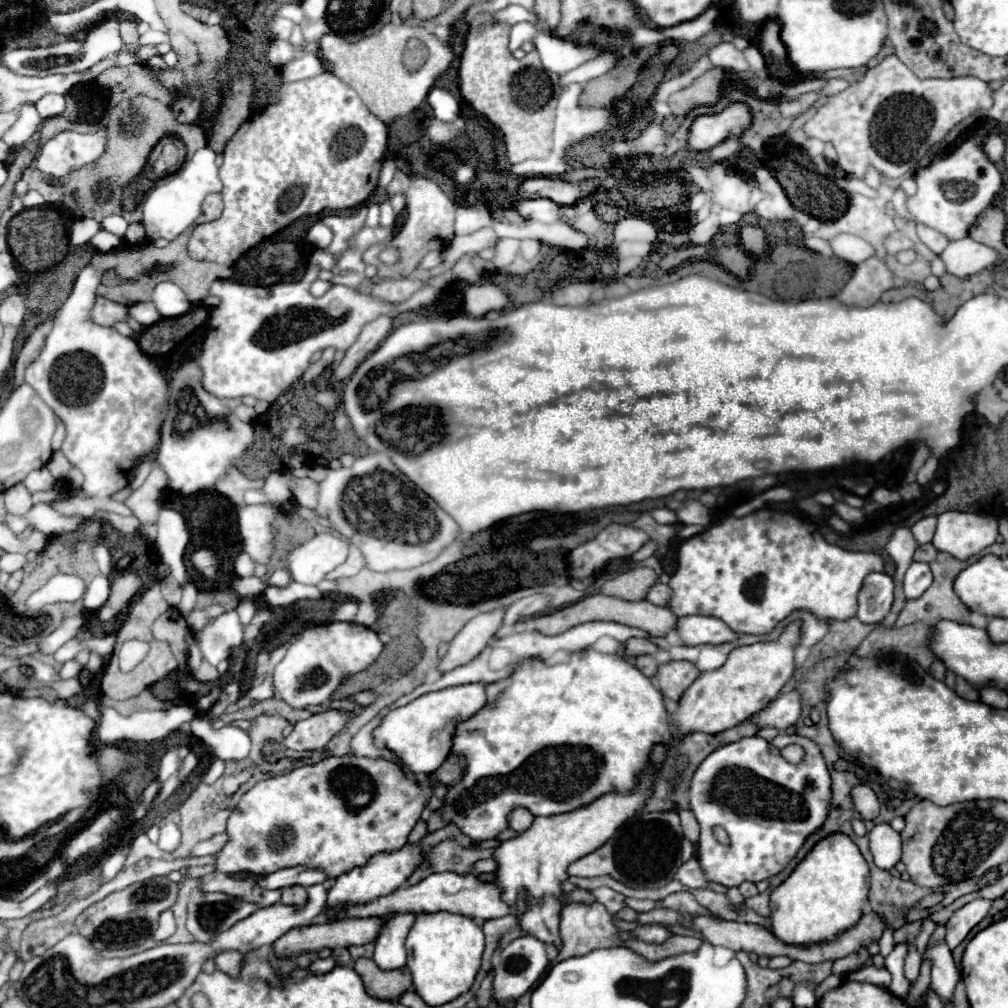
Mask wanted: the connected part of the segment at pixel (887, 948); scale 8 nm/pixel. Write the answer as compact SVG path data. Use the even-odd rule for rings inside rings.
M888 926L884 932L886 932L886 934L880 938L878 946L880 946L880 954L886 958L886 956L892 952L892 948L894 948L894 940L892 940L892 932L894 932L894 930L890 930L890 926Z

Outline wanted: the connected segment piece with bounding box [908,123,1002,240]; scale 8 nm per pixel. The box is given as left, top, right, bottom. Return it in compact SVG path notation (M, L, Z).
M985 124L978 128L968 140L958 144L950 154L934 158L928 168L918 170L918 174L916 174L918 192L908 200L908 210L912 212L916 222L922 222L922 224L942 232L948 240L958 240L958 238L964 238L968 234L968 228L976 222L976 218L980 214L984 214L984 210L992 204L994 196L1002 190L1002 176L1000 176L998 168L982 152L982 140L986 138L990 130L991 124Z

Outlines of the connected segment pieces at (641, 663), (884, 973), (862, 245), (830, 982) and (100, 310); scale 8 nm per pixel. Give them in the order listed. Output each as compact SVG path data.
M650 654L636 656L636 668L638 668L642 674L646 674L646 676L654 676L656 670L658 670L658 666L656 666L656 662L654 662L654 658L652 658Z
M866 966L866 968L846 976L846 982L868 982L868 984L882 986L882 988L888 988L890 980L892 980L892 976L888 974L888 970L886 968L876 968L876 966Z
M838 234L828 242L830 242L834 254L840 260L850 262L850 264L860 264L866 258L874 256L874 252L876 252L872 244L868 244L866 240L862 240L858 236L852 236L852 234Z
M830 974L818 988L816 988L816 1000L820 1000L826 992L830 992L830 990L834 990L834 988L838 988L840 984L844 982L844 978L840 978L840 976L834 976L834 974Z
M98 296L96 306L92 310L92 320L100 326L114 326L116 322L124 322L128 316L128 308L116 302L110 302L102 296Z

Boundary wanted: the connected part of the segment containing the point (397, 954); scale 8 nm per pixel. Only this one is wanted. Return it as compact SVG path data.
M390 914L390 918L392 918L392 926L388 926L388 930L382 930L382 934L376 940L376 948L372 956L376 966L382 970L396 970L406 964L404 942L408 930L416 920L414 914Z

